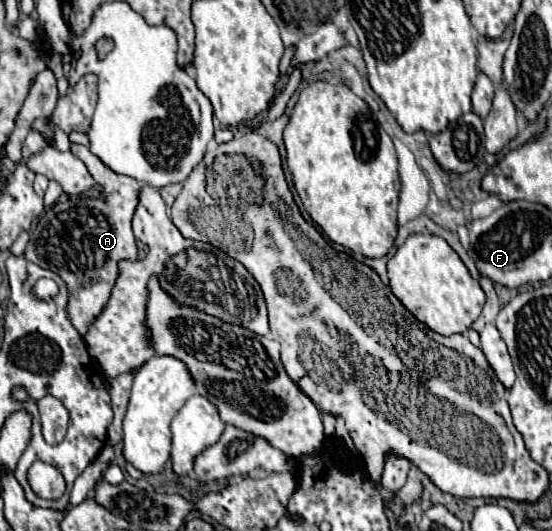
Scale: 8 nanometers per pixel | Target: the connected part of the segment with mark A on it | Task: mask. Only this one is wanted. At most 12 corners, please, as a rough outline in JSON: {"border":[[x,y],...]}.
{"border":[[84,145],[104,197],[52,205],[24,257],[70,289],[84,335],[102,311],[118,261],[136,259],[136,179]]}

